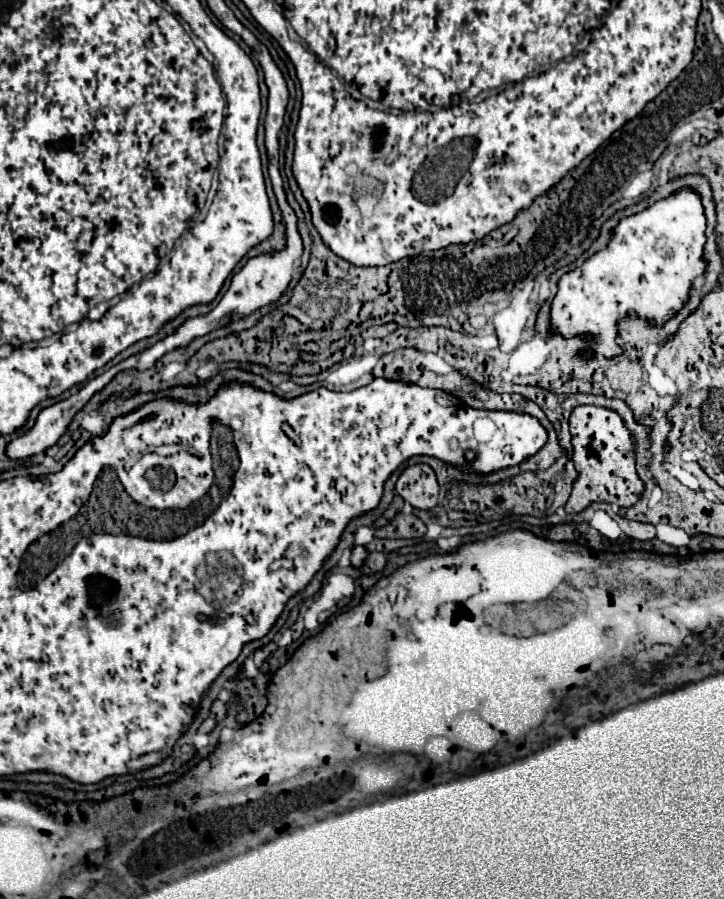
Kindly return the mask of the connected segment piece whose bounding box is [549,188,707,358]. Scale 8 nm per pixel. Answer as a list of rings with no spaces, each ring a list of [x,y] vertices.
[[[679,188],[677,192],[669,194],[663,200],[657,200],[653,206],[645,208],[639,214],[631,214],[627,218],[621,218],[617,226],[611,230],[611,240],[607,248],[587,258],[581,266],[575,270],[563,274],[559,278],[559,292],[551,302],[551,328],[549,334],[561,334],[563,338],[575,338],[575,336],[587,336],[597,340],[595,350],[581,352],[581,356],[603,356],[603,358],[615,358],[625,352],[623,346],[619,346],[617,340],[617,324],[621,318],[639,314],[641,320],[653,322],[655,326],[663,326],[669,318],[673,318],[687,302],[689,302],[689,290],[697,276],[705,274],[707,260],[703,258],[703,246],[707,242],[705,236],[707,218],[705,208],[701,204],[701,196],[693,188]]]

